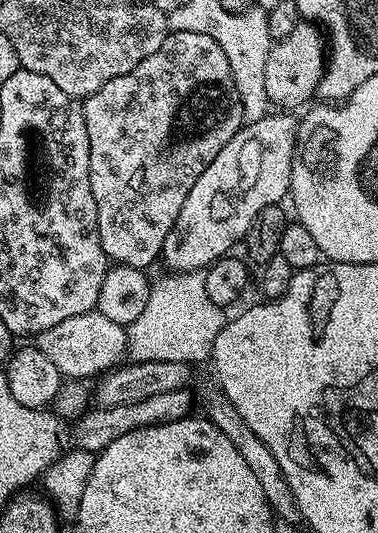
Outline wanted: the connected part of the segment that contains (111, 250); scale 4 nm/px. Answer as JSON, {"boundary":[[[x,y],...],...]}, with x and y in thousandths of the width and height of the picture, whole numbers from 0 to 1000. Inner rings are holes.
{"boundary":[[[450,60],[410,103],[389,103],[357,133],[272,156],[262,171],[222,184],[220,203],[235,263],[241,366],[251,366],[267,469],[291,492],[392,507],[392,497],[426,482],[426,465],[463,411],[474,411],[474,396],[484,396],[505,351],[516,351],[516,336],[537,328],[569,291],[651,233],[643,193],[611,141],[611,118],[601,118],[590,88],[558,66]]]}

